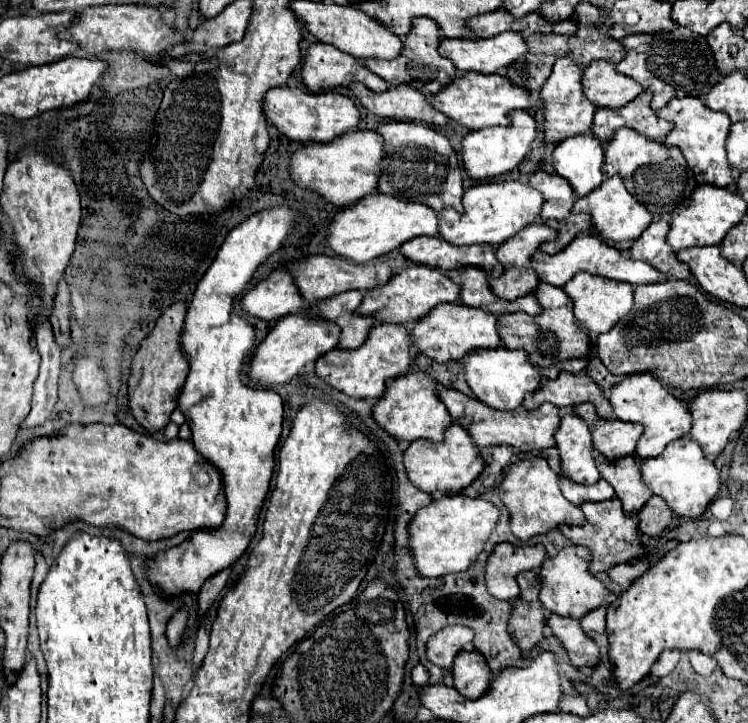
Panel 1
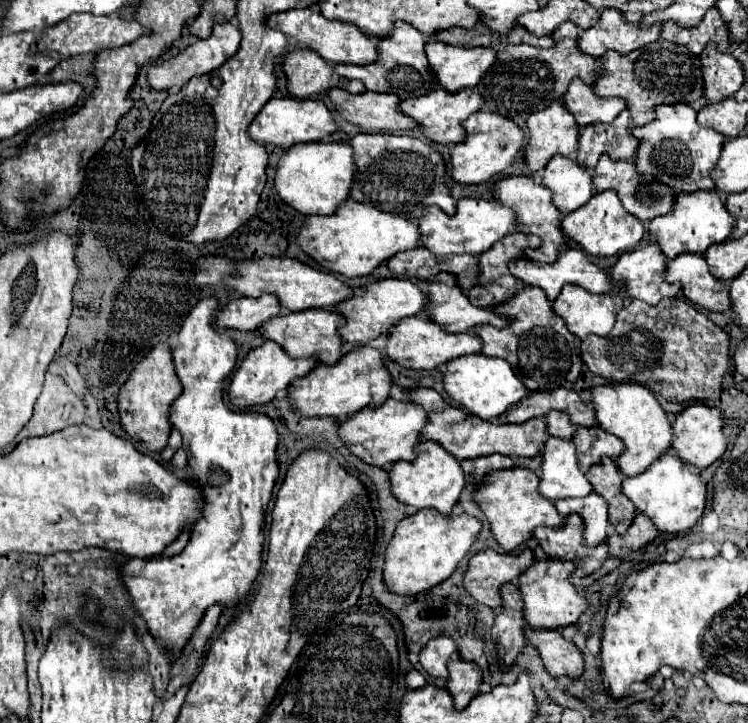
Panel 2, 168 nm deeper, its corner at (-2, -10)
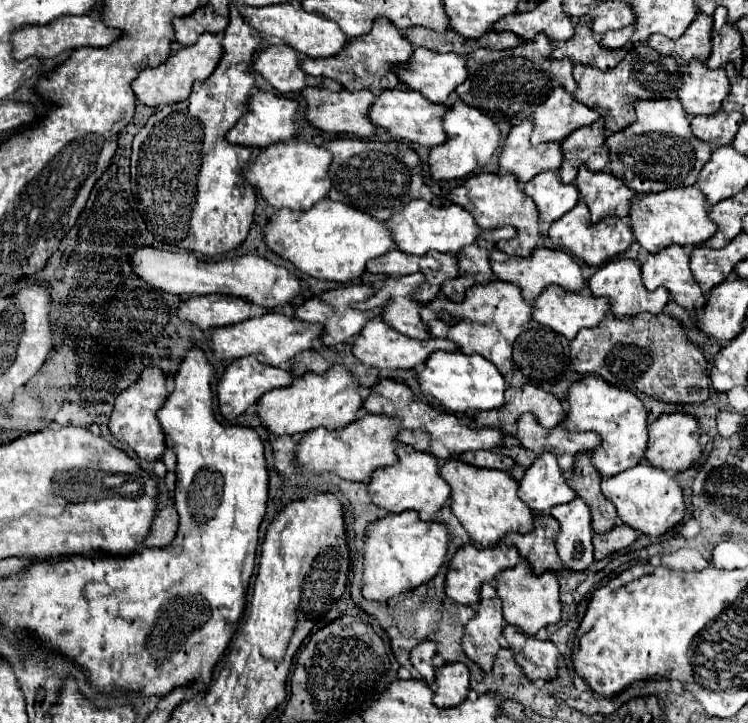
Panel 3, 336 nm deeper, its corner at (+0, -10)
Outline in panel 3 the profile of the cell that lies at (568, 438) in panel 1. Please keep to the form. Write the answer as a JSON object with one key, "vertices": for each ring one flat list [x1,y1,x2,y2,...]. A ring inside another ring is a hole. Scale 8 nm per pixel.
{"vertices":[[551,453,539,455,519,481,519,499,523,499,523,503,527,503,535,513,549,511,551,507,569,503,575,497,575,491,567,487,557,459]]}

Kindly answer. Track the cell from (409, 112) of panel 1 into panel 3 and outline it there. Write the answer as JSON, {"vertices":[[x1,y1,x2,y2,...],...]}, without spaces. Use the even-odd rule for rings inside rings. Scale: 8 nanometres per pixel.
{"vertices":[[305,87,301,91,301,97,305,99,305,119,315,127,325,133,349,133,355,137,371,137,377,129,371,125,367,119,367,111,371,103,375,101,375,95,371,91,345,91,341,89,339,93,327,91,327,89,315,89,315,87]]}

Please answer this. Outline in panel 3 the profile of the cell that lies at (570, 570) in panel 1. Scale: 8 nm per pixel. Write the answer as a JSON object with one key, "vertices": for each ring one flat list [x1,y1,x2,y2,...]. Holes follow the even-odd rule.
{"vertices":[[521,559,515,567,501,571,495,577,495,589,503,603,503,619,523,631,525,635,535,635,541,627,553,625,561,619,561,601,559,601,559,583,551,571,533,575,529,563]]}

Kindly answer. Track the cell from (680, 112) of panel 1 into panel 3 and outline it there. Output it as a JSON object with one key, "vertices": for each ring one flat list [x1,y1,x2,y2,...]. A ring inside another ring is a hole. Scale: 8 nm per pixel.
{"vertices":[[641,99,635,103,635,115,635,123,605,139,605,147,609,149,607,171,627,183,635,193,657,193,667,187,695,185,703,163,711,157,711,145,691,135,689,117,681,103,677,99]]}

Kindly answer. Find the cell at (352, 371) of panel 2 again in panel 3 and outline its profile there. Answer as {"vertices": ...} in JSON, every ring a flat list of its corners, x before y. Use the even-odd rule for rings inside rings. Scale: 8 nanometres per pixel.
{"vertices":[[331,367,323,375,305,373,293,381,293,385,269,391,257,401,257,415,261,425,275,435,299,435,317,427,329,431,345,427,363,415,363,397,359,395,359,383,345,367]]}

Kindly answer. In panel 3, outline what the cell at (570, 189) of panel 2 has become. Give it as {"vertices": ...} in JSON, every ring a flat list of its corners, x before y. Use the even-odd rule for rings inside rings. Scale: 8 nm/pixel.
{"vertices":[[545,171,533,177,523,193,533,199,539,219,553,223,567,211,571,211,579,201,579,191,575,185,563,185,555,171]]}

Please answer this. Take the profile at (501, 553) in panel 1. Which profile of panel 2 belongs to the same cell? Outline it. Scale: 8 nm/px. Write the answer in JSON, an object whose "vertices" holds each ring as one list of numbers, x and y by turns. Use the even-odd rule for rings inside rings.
{"vertices":[[493,549,479,551,471,557,465,573,465,589,483,605,501,609,501,585,517,579,535,563,531,549,521,553,497,553]]}

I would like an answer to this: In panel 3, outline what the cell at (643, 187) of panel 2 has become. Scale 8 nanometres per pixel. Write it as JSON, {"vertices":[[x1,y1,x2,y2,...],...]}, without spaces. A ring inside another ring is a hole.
{"vertices":[[579,167,575,177,575,187,581,199,589,207,591,221,597,223,603,217,627,217,631,207,631,197,635,195,621,179,611,173,593,173,587,167]]}

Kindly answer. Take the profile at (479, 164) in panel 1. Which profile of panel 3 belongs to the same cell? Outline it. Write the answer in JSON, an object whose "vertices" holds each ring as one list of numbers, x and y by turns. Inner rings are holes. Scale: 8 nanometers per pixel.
{"vertices":[[455,101,447,107,447,113,443,115,443,129,447,133,445,143,433,147,429,151,429,171,435,181,447,181,447,179,459,179,471,175,475,169,485,167,499,147,499,129,497,125,483,113,479,113,475,107,469,107,463,101]]}

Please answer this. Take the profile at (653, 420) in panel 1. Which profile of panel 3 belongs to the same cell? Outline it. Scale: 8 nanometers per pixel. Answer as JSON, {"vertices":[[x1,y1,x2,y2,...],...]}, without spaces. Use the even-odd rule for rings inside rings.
{"vertices":[[587,375,575,381,565,393,565,419,563,427,569,431,595,431,601,437,601,445,593,449,591,461,601,477,617,475,629,467,635,467,647,447,647,411,643,403,627,389,611,387,601,377]]}

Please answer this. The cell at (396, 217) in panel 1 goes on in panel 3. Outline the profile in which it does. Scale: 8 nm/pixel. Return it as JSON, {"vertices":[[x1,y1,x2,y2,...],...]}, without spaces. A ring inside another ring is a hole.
{"vertices":[[327,197,315,203,315,207,311,207,309,211,275,211,275,215,267,221,263,233,263,241,269,251,279,255,281,259,291,261,301,273,321,281,337,283,359,279,369,259,395,249,395,243,383,221,377,221,371,215,367,217,361,211,345,207,345,203,337,203]]}

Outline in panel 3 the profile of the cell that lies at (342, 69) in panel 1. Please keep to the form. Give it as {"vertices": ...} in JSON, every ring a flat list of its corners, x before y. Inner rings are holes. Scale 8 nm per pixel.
{"vertices":[[269,45,253,61,253,69,261,73,281,95,299,93,303,87,323,87,341,91,343,87,327,77,311,77,299,67,299,55,287,45]]}

